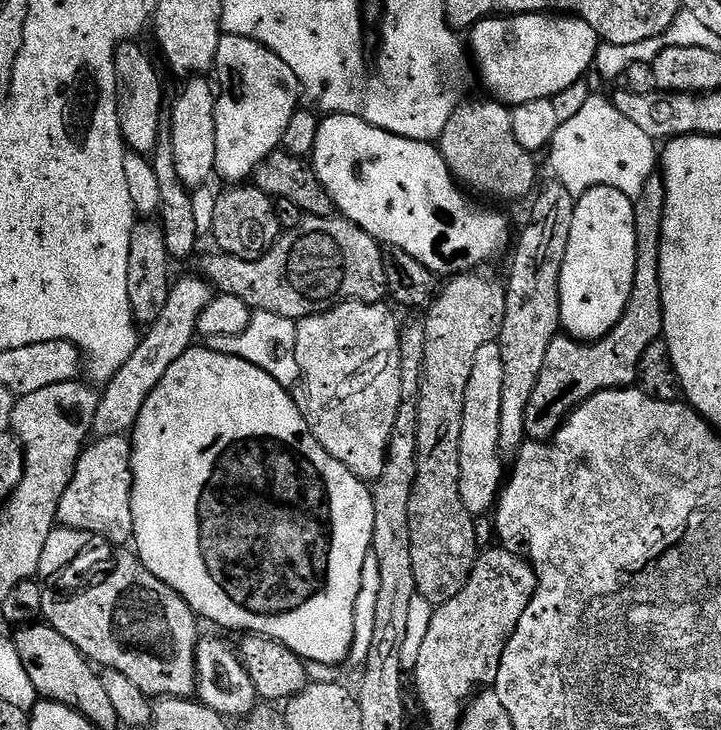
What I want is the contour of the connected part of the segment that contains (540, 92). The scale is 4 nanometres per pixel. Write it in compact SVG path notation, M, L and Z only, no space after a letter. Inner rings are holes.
M525 12L522 16L510 16L501 14L499 16L489 16L487 20L480 20L473 28L470 29L470 36L472 36L472 48L470 44L470 52L476 55L476 64L480 67L480 76L484 79L484 84L488 87L487 94L489 97L495 98L501 104L507 106L515 106L517 104L525 104L526 102L538 102L539 100L550 100L553 98L560 98L567 88L572 88L584 75L587 74L588 68L593 67L597 50L602 43L599 36L597 36L594 26L590 26L590 22L579 20L577 16L569 16L567 14L553 14L551 12Z

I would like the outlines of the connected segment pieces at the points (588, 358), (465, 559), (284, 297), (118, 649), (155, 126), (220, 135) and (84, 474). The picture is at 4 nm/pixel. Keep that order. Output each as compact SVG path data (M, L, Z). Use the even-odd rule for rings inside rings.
M654 174L642 186L642 194L634 202L634 226L636 227L636 277L632 287L632 297L614 330L610 330L598 341L585 342L574 340L567 334L557 334L554 342L550 342L550 350L546 350L546 358L542 362L542 374L538 374L538 386L534 386L534 394L530 394L530 406L526 406L526 437L532 442L547 442L555 436L560 425L571 416L575 408L586 403L594 394L610 388L631 388L637 383L636 375L642 354L646 354L646 346L661 339L664 335L664 307L662 306L662 286L660 285L660 235L664 221L666 206L666 190L663 175Z
M473 270L459 276L451 277L448 284L439 289L432 305L426 309L428 316L422 320L425 332L425 358L421 370L420 400L417 402L418 434L416 442L416 461L418 470L414 478L414 490L410 494L410 562L416 583L416 595L428 600L434 606L450 602L454 594L463 590L468 575L476 565L478 547L476 548L477 521L462 506L460 497L460 449L462 434L462 414L466 386L470 382L470 370L474 368L474 358L482 346L497 343L500 339L500 327L506 314L505 285L492 276L483 276L483 271Z
M336 214L301 219L298 226L285 231L272 249L257 260L215 255L206 257L199 271L219 295L242 298L257 312L278 314L287 320L299 322L347 300L379 304L388 296L380 241Z
M117 551L115 560L112 573L101 584L89 583L80 600L72 600L72 604L48 604L48 613L43 619L88 657L93 665L126 674L126 678L130 678L130 682L134 682L134 686L150 698L191 697L196 692L196 645L202 639L200 628L196 625L196 613L173 588L146 570L135 551Z
M125 42L116 48L116 81L120 83L118 122L124 143L131 151L151 154L156 150L162 127L160 111L164 108L164 88L152 60L139 48L139 43Z
M221 35L215 72L218 85L215 175L228 180L224 182L244 182L271 152L281 147L286 126L302 100L302 89L298 78L294 78L294 70L278 54L241 36Z
M127 435L101 436L85 447L70 486L62 494L56 519L63 527L101 536L113 546L132 540L132 441Z

